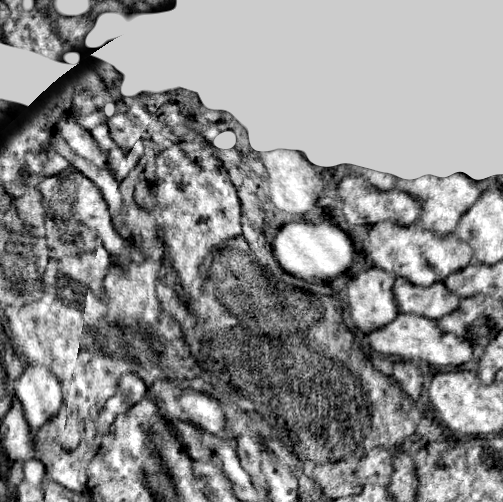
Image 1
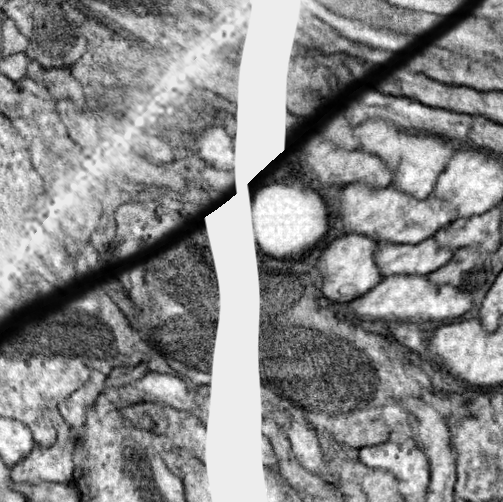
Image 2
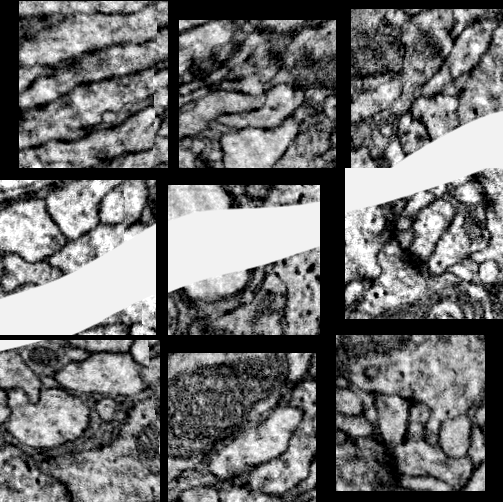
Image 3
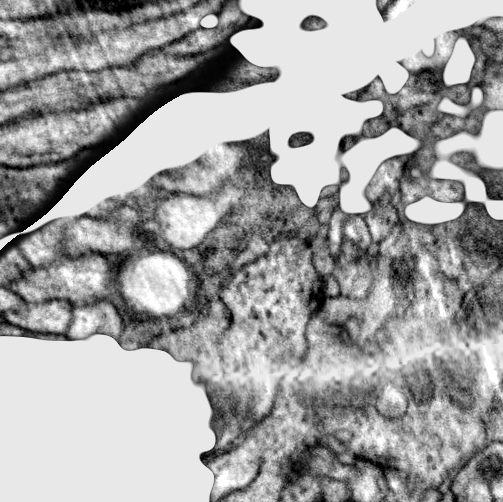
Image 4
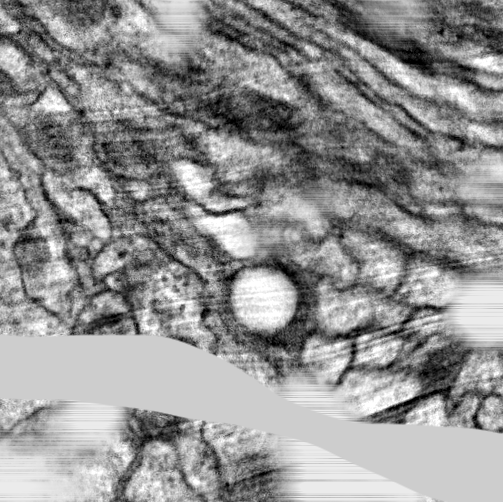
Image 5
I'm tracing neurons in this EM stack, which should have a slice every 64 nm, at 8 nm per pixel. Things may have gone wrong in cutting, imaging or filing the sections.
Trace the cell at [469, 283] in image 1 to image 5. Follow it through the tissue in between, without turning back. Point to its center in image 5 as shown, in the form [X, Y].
[427, 323]

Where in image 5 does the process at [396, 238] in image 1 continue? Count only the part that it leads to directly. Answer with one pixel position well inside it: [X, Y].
[340, 312]

